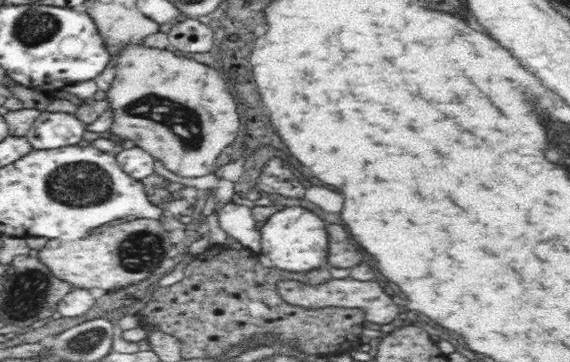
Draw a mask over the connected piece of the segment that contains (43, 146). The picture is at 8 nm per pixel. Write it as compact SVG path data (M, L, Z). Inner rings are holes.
M42 112L27 132L27 140L35 150L51 150L60 146L76 145L88 135L85 125L67 112Z

